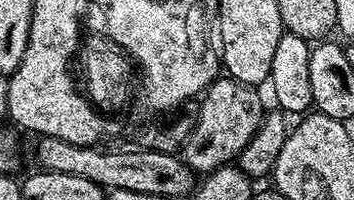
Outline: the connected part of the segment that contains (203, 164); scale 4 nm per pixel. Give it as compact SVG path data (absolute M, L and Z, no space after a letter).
M220 76L209 85L199 101L198 116L194 118L190 135L182 144L183 160L195 173L209 174L229 165L251 141L264 115L262 100L257 92L255 87L227 76Z

